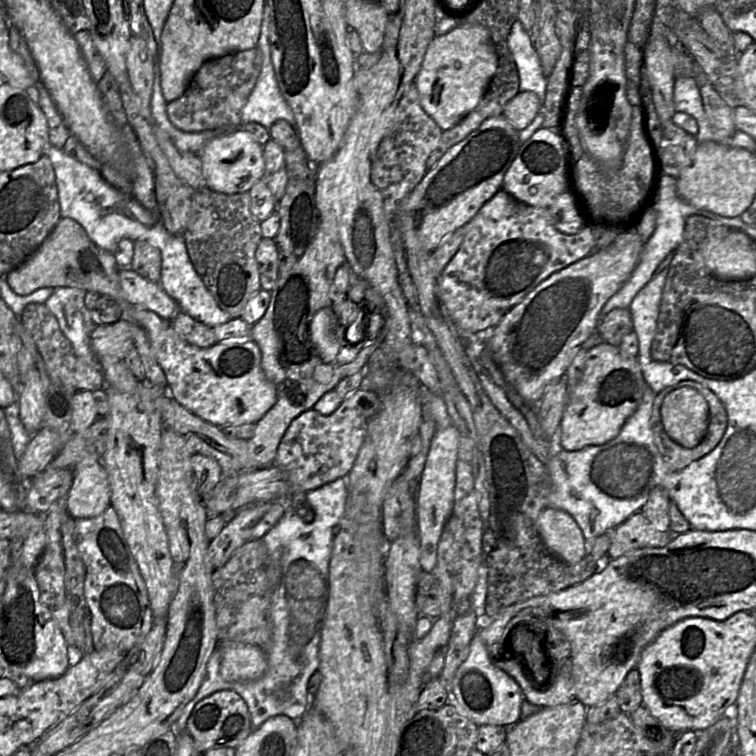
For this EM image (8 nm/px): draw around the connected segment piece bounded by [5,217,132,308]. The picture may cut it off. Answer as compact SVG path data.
M61 218L40 247L23 263L10 271L5 280L19 295L28 295L40 288L71 287L112 297L121 308L130 308L120 284L120 269L113 253L98 247L83 227L70 218Z

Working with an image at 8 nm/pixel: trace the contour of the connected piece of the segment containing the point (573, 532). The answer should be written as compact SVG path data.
M546 507L540 512L536 527L547 550L563 562L576 564L587 555L583 533L569 513Z

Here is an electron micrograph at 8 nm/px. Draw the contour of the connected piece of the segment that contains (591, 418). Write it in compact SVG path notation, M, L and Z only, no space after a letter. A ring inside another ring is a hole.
M607 342L590 349L583 375L567 395L567 405L559 427L562 448L578 451L613 440L638 408L646 387L637 358L623 354L617 346Z

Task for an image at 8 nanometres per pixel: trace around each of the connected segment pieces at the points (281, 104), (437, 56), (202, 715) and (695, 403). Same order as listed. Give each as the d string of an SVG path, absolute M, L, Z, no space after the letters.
M264 5L261 31L257 47L262 55L262 64L257 81L241 110L241 124L257 122L269 129L277 120L285 120L296 128L294 114L281 94L271 61L270 14Z
M463 23L444 35L436 35L414 81L421 107L443 131L453 128L479 104L497 66L497 54L485 26Z
M231 690L217 691L199 701L191 712L185 726L200 752L213 748L235 748L254 730L248 706L243 698Z
M683 387L668 393L661 405L661 421L667 435L684 448L697 446L709 425L709 407L694 389Z

